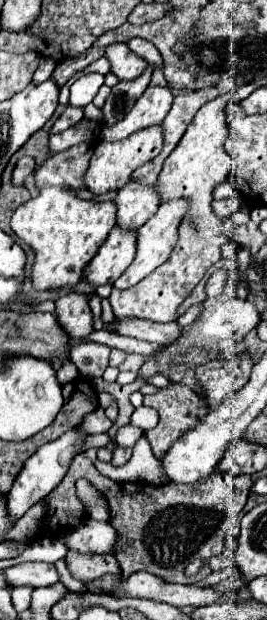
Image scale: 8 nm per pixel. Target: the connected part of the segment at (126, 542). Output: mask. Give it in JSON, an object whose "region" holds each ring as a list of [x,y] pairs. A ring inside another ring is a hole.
{"region":[[[77,455],[75,463],[71,465],[71,471],[67,471],[61,485],[47,497],[45,501],[45,519],[39,523],[39,535],[67,535],[71,529],[71,517],[83,515],[85,505],[75,495],[75,481],[87,479],[105,499],[109,507],[109,521],[117,529],[119,539],[115,546],[119,546],[120,538],[123,540],[123,549],[114,549],[114,556],[119,562],[122,576],[127,578],[131,573],[147,571],[151,575],[157,575],[159,579],[167,583],[183,583],[193,585],[203,581],[211,569],[207,567],[207,561],[213,555],[221,555],[225,545],[225,531],[229,527],[229,521],[237,517],[249,497],[251,477],[249,475],[227,475],[227,473],[215,473],[207,479],[195,483],[195,485],[147,485],[147,483],[117,483],[111,481],[93,467],[91,459],[87,455]],[[213,489],[213,491],[209,491]],[[201,559],[203,567],[197,575],[187,577],[185,567]]]}

